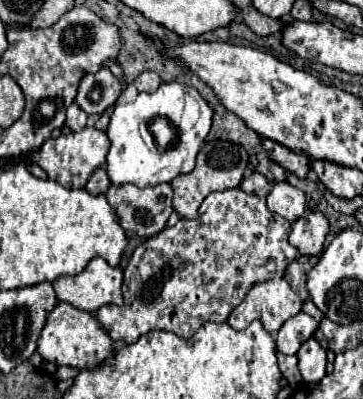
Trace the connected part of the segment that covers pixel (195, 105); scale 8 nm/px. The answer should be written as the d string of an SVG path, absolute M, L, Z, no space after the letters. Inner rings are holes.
M177 82L161 84L153 94L139 92L139 96L129 104L115 104L107 126L111 150L105 164L111 184L135 184L139 188L147 188L161 182L171 182L179 174L189 174L195 168L195 156L211 128L211 116L213 110L201 98L201 94L195 88ZM157 116L167 118L175 128L175 140L171 142L173 150L153 150L153 146L149 146L151 138L145 132L145 126Z

